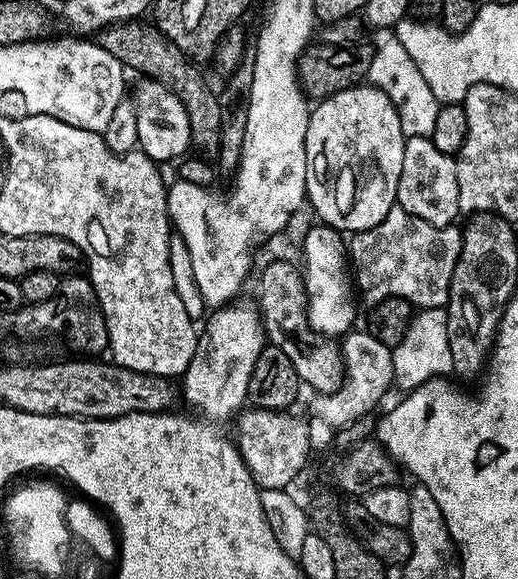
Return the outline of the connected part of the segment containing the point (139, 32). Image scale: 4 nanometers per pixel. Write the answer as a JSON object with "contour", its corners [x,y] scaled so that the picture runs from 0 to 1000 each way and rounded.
{"contour":[[[264,33],[249,35],[226,43],[212,43],[187,54],[181,60],[181,71],[189,79],[201,83],[220,102],[237,112],[241,119],[251,119],[270,124],[268,130],[276,133],[295,135],[309,142],[313,149],[320,149],[328,159],[334,161],[359,187],[363,207],[369,214],[369,235],[373,238],[373,254],[386,259],[384,264],[402,266],[394,263],[415,264],[425,249],[427,228],[427,200],[421,162],[415,154],[409,155],[398,145],[392,128],[376,116],[380,114],[369,102],[359,98],[359,93],[347,90],[340,76],[324,71],[322,66],[309,57],[303,45],[286,35]]]}

